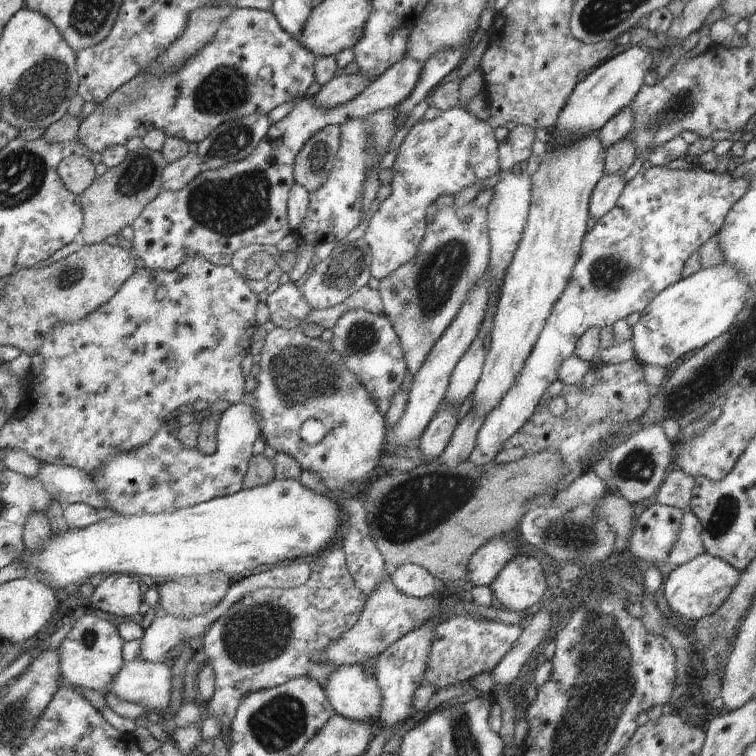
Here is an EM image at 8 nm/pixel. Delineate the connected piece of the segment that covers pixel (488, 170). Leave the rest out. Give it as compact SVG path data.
M452 107L442 111L440 116L432 120L418 121L402 138L403 141L396 149L396 158L391 167L392 192L370 218L363 236L369 244L372 255L369 273L380 281L416 256L428 226L425 222L426 208L431 203L434 203L442 194L456 196L467 186L483 182L500 171L499 144L495 139L493 128L490 128L486 121L478 120L464 107Z

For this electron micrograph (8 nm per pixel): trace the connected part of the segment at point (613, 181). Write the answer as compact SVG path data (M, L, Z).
M603 175L594 187L589 202L591 218L598 220L616 206L618 197L624 190L626 181L616 175Z

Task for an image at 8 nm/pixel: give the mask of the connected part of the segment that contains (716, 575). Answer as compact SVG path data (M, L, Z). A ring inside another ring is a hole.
M704 552L683 565L668 568L662 590L664 590L666 600L674 614L678 614L686 620L698 620L716 612L716 609L724 604L734 586L738 584L740 573L741 571L725 560ZM705 596L708 596L710 600L708 608L700 604L701 599Z

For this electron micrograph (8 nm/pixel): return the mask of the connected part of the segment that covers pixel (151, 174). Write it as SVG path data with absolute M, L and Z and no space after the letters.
M142 146L129 152L123 161L106 174L96 176L95 181L81 194L83 225L79 241L86 245L103 243L108 236L117 236L121 230L130 227L140 213L162 191L161 172L168 163L161 152L154 152Z

